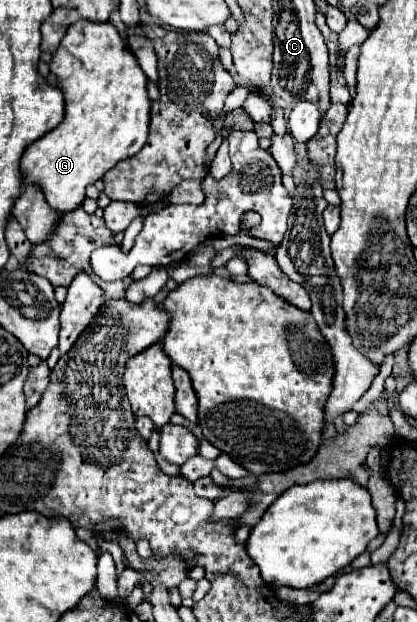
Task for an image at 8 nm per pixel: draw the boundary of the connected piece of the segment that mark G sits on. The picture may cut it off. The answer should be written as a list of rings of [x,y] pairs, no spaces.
[[[76,21],[68,27],[56,49],[50,71],[58,75],[66,99],[64,121],[34,141],[22,157],[24,183],[38,183],[52,209],[66,213],[76,209],[86,187],[96,183],[118,161],[136,155],[150,129],[148,77],[136,65],[136,57],[110,21]]]

